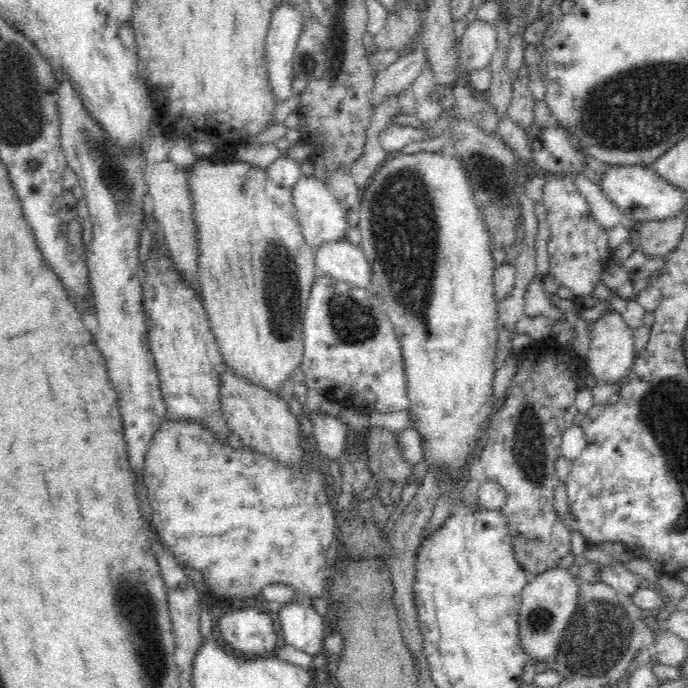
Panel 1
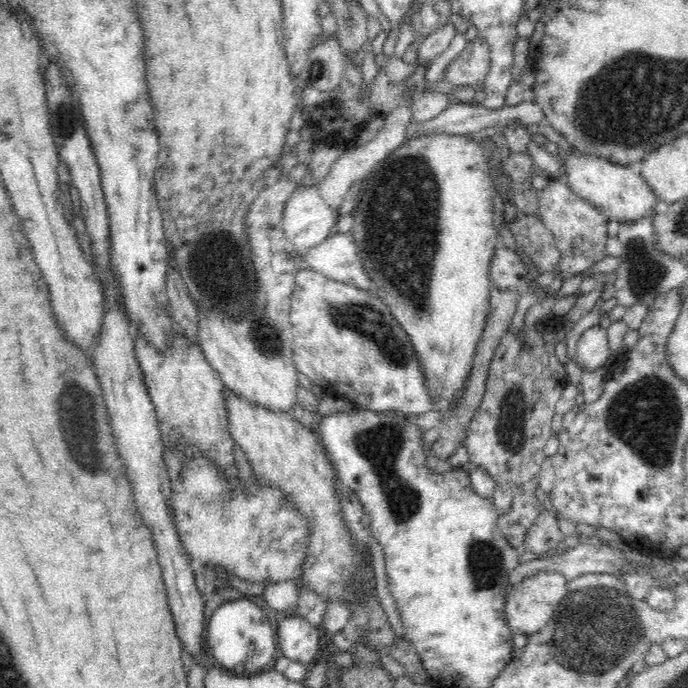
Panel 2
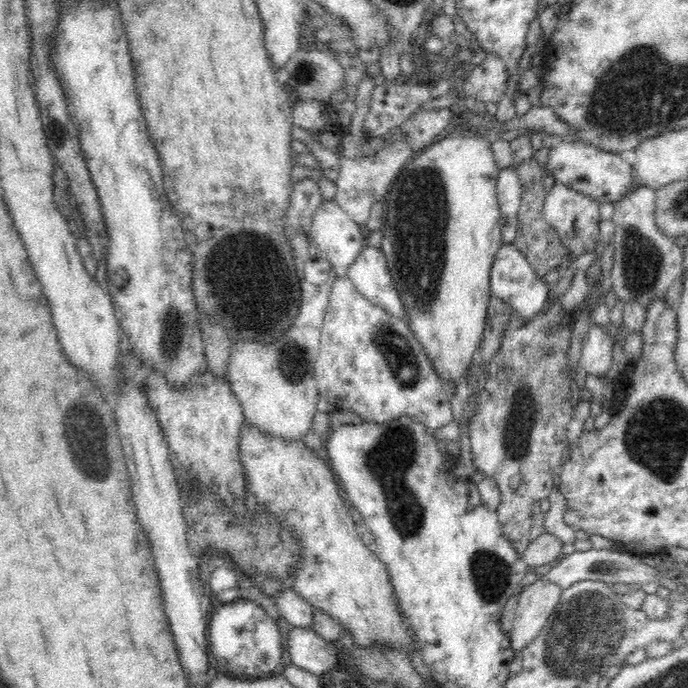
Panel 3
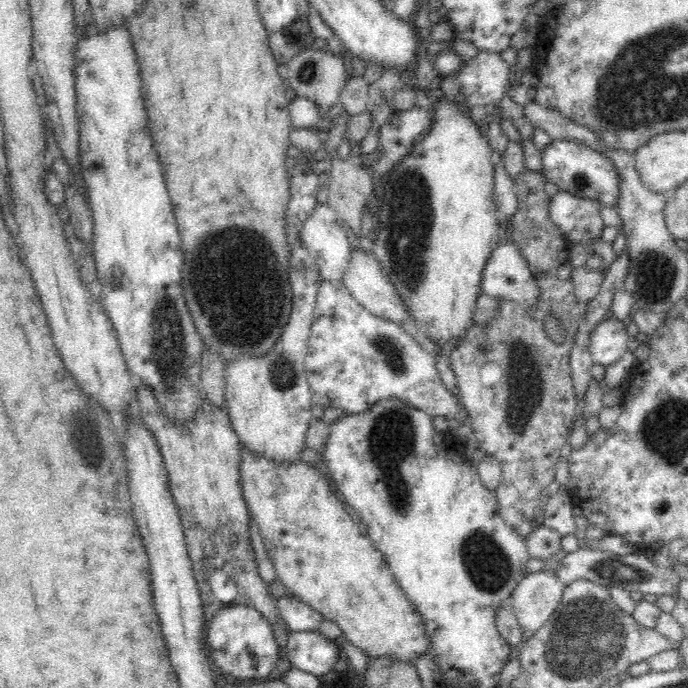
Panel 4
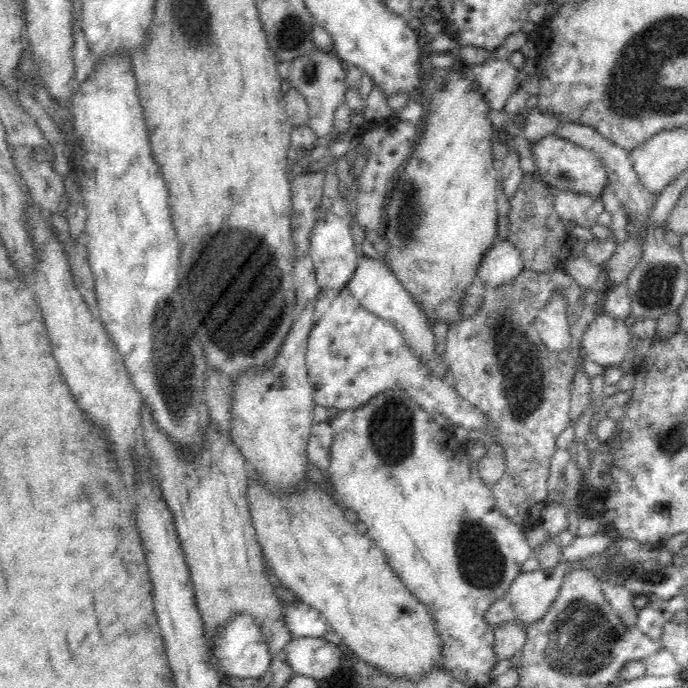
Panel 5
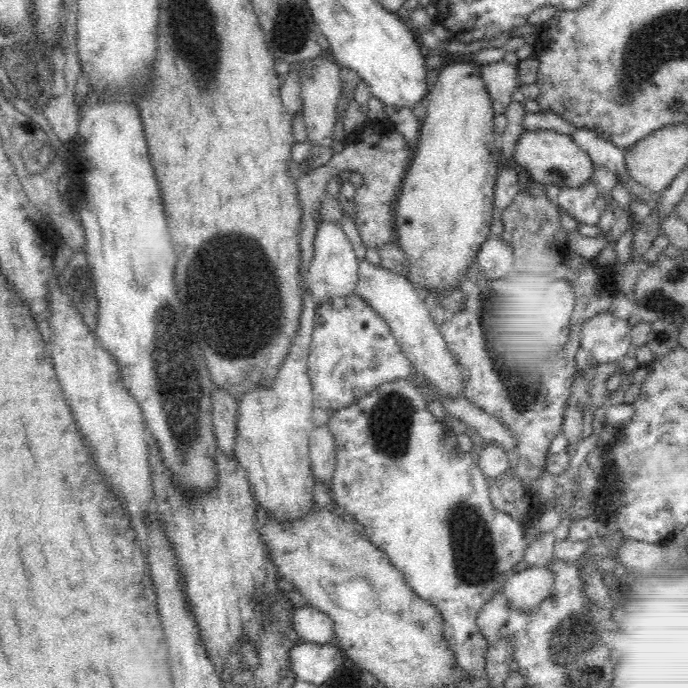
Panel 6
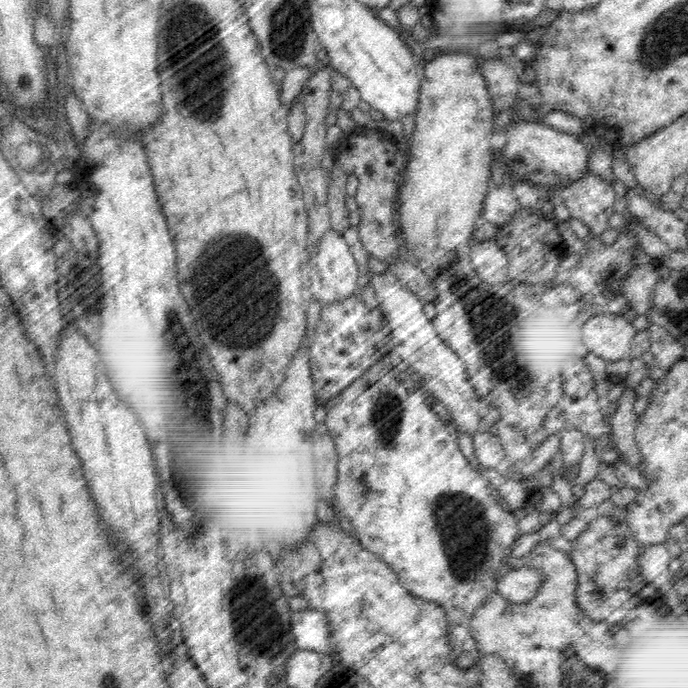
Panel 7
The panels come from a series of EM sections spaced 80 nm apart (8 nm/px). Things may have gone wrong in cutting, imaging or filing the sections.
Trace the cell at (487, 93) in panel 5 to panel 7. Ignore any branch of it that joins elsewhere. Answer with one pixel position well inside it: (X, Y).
(503, 77)

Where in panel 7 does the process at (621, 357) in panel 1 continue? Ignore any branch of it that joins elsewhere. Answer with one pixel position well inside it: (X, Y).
(610, 337)

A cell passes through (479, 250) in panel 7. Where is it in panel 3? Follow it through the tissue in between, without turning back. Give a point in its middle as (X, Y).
(510, 276)

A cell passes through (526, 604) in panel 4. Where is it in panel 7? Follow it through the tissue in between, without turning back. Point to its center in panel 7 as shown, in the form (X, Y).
(520, 585)

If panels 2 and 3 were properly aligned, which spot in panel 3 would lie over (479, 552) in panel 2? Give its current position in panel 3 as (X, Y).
(488, 569)

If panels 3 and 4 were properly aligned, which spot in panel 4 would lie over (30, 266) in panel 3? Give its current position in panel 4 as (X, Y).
(26, 262)

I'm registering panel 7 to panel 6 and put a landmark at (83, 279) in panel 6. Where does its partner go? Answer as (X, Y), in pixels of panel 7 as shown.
(88, 274)

